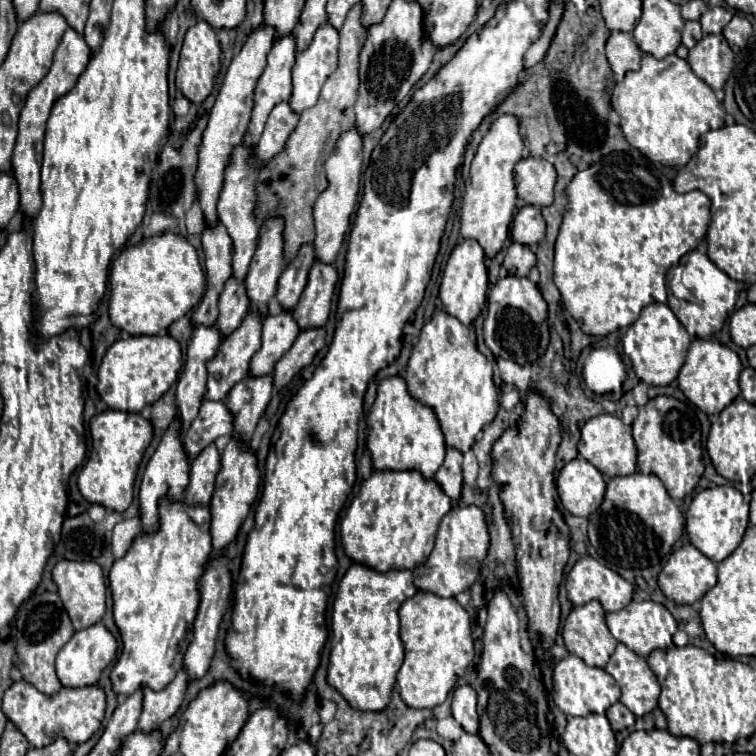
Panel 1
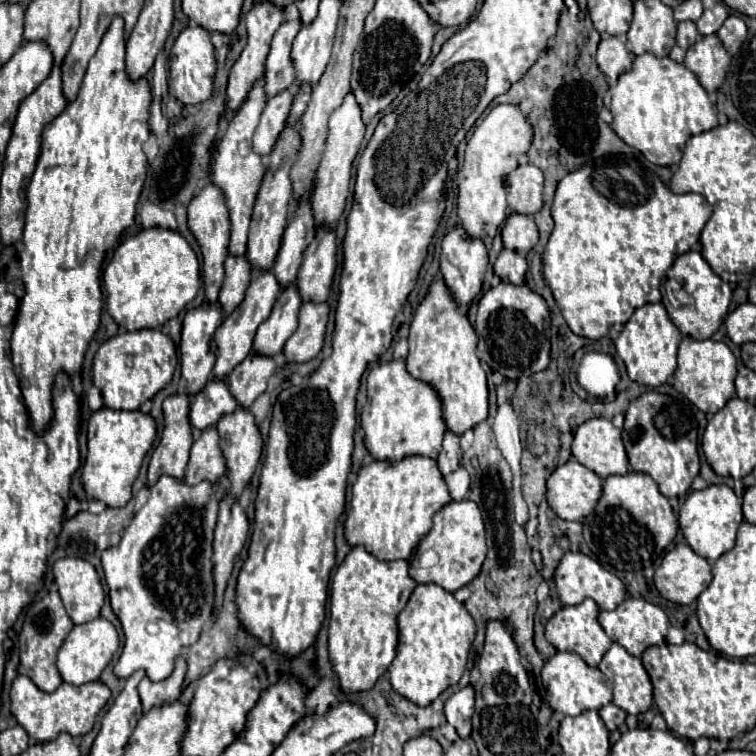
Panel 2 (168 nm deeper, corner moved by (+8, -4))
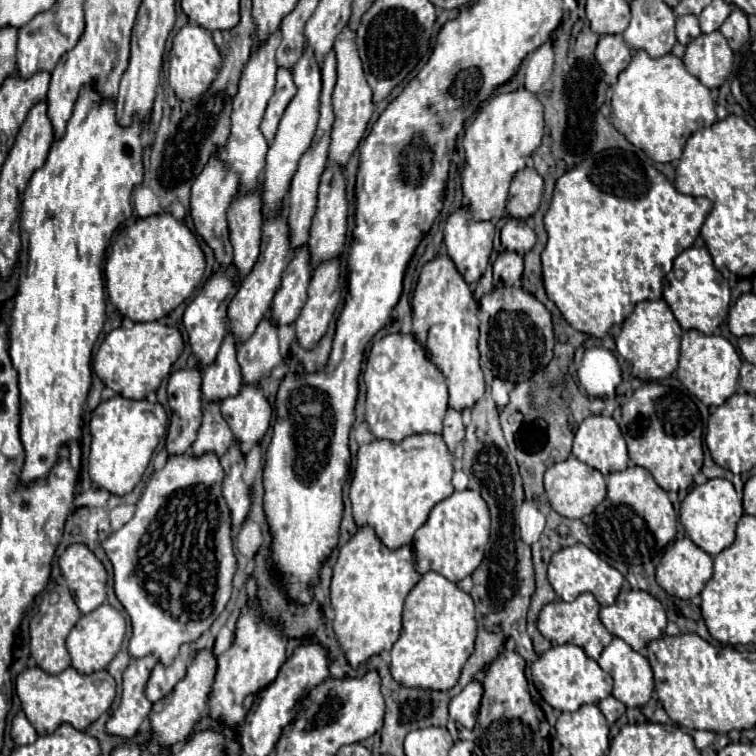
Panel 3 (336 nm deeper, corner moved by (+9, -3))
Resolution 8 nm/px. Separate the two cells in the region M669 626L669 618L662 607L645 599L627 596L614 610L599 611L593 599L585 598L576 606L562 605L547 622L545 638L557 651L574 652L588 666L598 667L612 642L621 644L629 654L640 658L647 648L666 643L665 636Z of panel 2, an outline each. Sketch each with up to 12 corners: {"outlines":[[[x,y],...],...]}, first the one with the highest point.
{"outlines":[[[627,596],[600,611],[612,642],[640,658],[666,643],[670,628],[662,607]],[[597,603],[562,605],[545,638],[598,667],[612,646]]]}

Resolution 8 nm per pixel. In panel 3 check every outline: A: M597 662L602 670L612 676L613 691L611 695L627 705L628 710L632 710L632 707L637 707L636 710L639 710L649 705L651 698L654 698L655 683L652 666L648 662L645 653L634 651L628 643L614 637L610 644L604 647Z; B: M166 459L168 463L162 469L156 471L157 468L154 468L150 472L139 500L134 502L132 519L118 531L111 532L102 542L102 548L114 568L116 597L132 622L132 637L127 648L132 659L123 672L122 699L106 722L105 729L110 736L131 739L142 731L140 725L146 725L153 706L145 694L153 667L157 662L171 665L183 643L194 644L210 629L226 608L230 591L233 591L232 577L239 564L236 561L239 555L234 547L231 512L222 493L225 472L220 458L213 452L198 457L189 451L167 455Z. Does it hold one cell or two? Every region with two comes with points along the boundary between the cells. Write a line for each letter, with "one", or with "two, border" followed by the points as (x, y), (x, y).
A: one
B: two, border (132, 658), (151, 653), (158, 661)

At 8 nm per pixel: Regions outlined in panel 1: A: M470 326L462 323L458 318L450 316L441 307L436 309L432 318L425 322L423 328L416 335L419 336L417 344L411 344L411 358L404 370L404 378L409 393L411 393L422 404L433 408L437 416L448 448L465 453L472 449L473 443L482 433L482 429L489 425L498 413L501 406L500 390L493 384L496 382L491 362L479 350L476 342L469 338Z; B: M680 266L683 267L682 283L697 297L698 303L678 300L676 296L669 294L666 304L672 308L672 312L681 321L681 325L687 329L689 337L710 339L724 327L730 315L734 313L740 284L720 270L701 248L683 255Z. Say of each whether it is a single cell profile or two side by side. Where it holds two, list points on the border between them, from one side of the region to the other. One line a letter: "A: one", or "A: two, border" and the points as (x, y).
A: one
B: one

